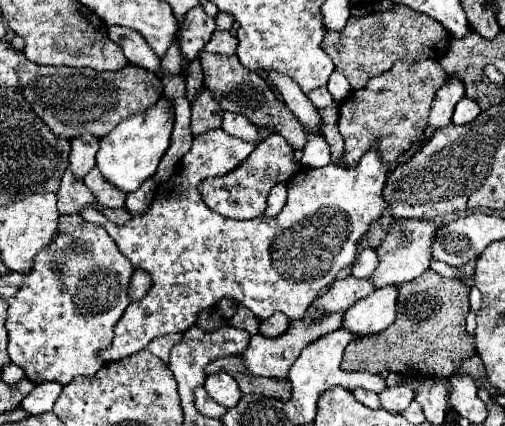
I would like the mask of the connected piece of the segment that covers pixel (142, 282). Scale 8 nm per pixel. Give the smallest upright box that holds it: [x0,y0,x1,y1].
[129,271,151,301]

